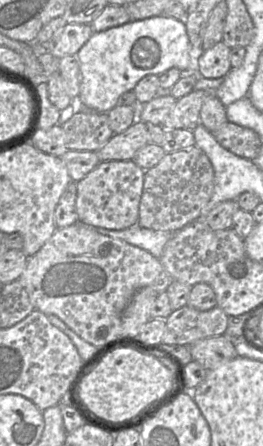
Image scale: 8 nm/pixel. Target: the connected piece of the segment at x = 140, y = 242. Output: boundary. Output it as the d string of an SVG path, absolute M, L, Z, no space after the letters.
M135 224L123 230L95 228L94 231L114 239L123 240L131 245L144 249L158 259L162 255L166 243L175 233L148 229L139 224Z

